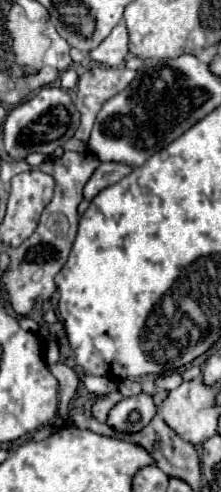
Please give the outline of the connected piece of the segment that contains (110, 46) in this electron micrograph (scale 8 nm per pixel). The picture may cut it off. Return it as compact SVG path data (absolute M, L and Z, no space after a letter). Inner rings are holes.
M121 23L89 55L97 63L103 63L103 65L109 65L109 67L119 67L125 61L127 53L129 53L127 51L127 27Z

